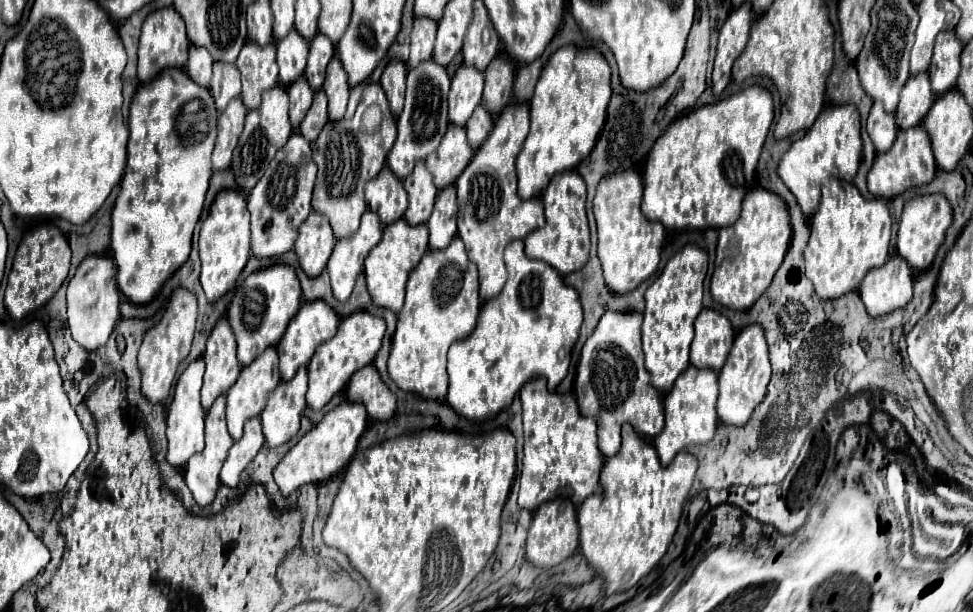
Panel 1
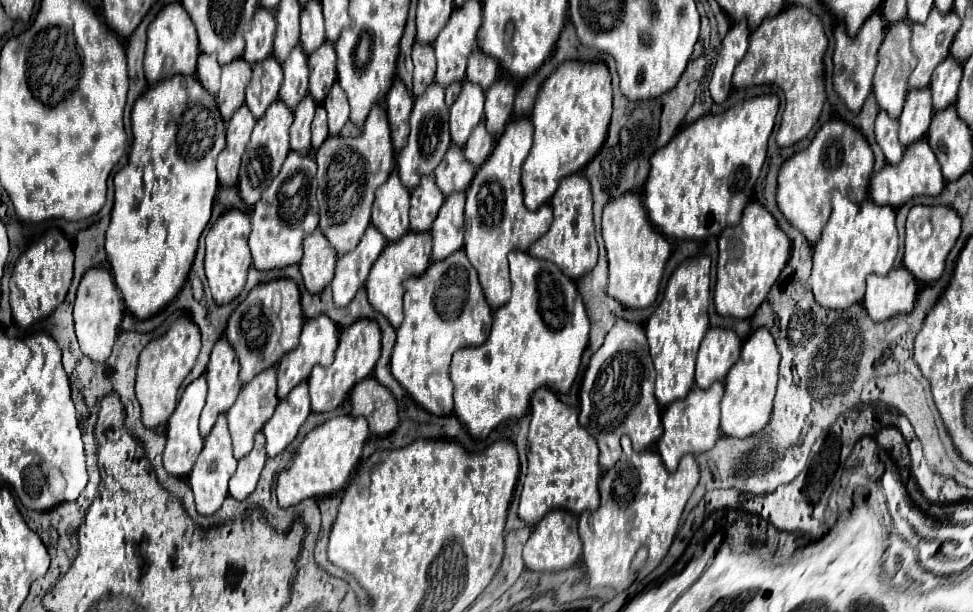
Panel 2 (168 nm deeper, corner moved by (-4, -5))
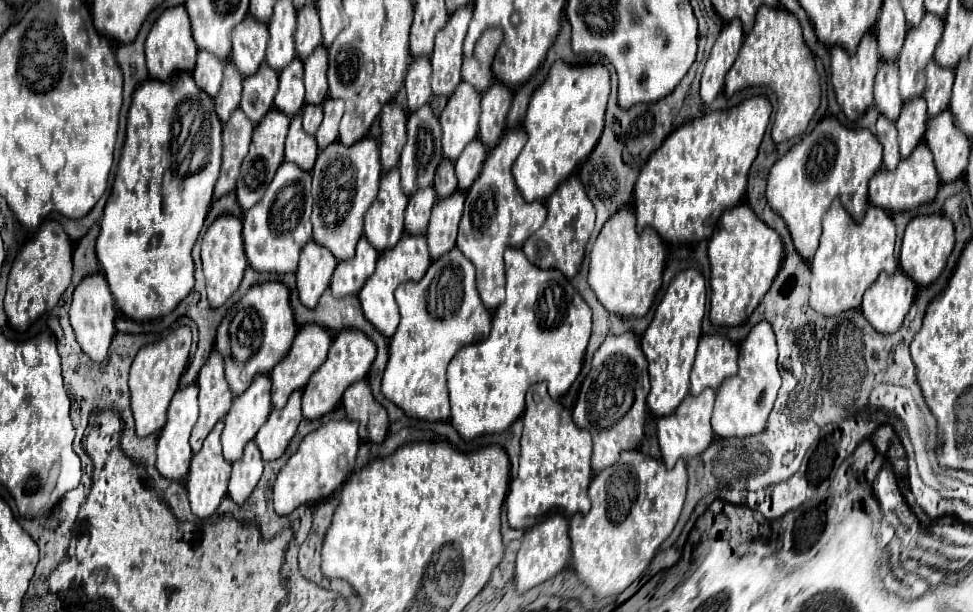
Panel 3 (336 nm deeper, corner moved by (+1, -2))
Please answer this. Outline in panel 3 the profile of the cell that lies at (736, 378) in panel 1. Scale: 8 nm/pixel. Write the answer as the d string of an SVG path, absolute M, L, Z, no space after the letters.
M767 321L757 323L745 341L739 345L739 371L737 375L723 381L717 389L715 411L713 411L713 431L719 437L747 437L761 433L765 429L767 417L773 409L777 391L781 387L781 377L777 371L777 345L775 333Z

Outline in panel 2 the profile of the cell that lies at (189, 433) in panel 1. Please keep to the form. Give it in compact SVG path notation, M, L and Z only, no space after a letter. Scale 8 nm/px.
M200 376L198 380L194 380L192 384L188 384L178 400L178 406L174 410L174 414L170 416L168 424L166 424L166 436L168 436L168 442L166 442L166 448L164 448L164 454L162 454L162 460L164 460L164 468L172 474L172 476L178 476L178 478L186 478L200 454L200 450L204 448L204 440L198 432L198 420L200 420L200 412L206 404L206 394L208 394L208 386L206 386L206 376Z

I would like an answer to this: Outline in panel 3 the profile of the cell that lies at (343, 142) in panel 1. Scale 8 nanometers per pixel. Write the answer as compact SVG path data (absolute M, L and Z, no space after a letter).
M363 137L353 145L343 145L335 141L319 151L315 167L313 167L313 241L325 245L339 261L353 257L355 245L363 235L363 215L377 197L379 179L381 179L381 161L379 161L379 141L373 137Z

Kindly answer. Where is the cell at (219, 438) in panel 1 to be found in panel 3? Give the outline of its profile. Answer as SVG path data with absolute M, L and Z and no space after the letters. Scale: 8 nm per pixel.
M217 421L217 425L213 427L213 431L207 435L201 451L193 455L191 469L189 469L189 475L187 475L187 483L185 485L187 485L187 493L189 493L189 501L191 501L191 511L199 519L211 517L217 511L221 499L227 493L231 463L225 461L225 457L221 455L221 443L219 443L221 431L223 431L223 421Z

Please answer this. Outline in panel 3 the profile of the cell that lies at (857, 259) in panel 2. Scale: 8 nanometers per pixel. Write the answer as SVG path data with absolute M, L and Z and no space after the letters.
M835 199L829 211L823 217L823 235L815 257L811 259L811 295L809 305L823 315L839 315L861 305L861 297L881 271L893 275L897 263L893 257L895 247L895 225L891 213L869 205L861 221L851 219L851 215L841 207L841 201Z

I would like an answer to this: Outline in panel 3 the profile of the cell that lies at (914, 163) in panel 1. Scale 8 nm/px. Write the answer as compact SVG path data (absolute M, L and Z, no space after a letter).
M921 143L921 145L917 145L917 149L913 149L913 153L907 159L899 161L897 169L893 169L893 171L879 169L871 177L871 181L869 181L869 203L875 207L883 207L889 213L899 213L905 209L913 209L921 203L929 203L935 197L939 185L941 185L941 181L937 177L929 147L925 143Z

